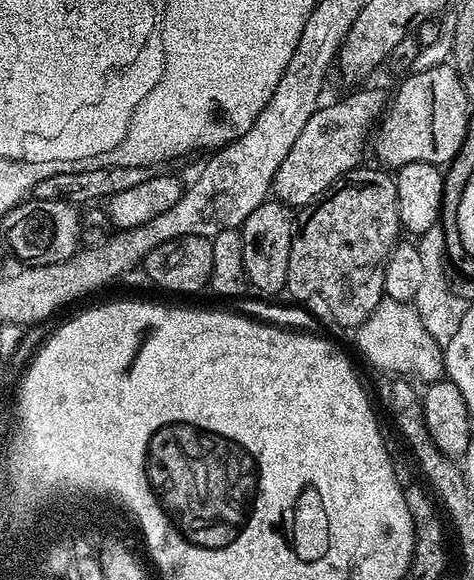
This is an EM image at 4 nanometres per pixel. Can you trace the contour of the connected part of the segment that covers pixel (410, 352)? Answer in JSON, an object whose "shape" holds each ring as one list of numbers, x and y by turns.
{"shape":[[384,297,377,308,360,325,357,346,366,360,375,367,397,376,415,374,430,384,438,381,445,372,442,345,425,328,414,305]]}

